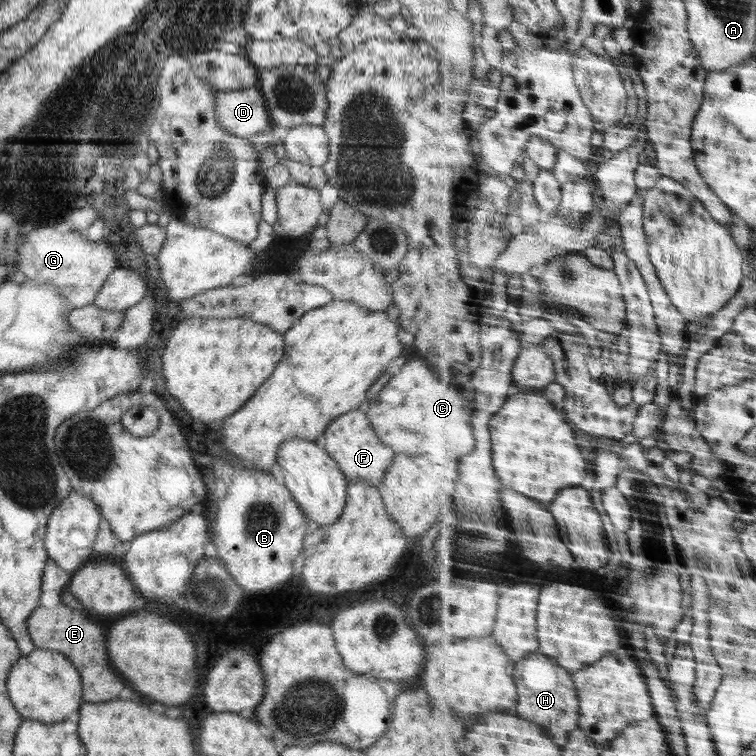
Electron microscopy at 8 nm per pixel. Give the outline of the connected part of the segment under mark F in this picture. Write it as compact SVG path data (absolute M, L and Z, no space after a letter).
M352 409L332 420L326 427L320 443L330 457L338 463L338 468L346 477L346 484L362 482L380 487L386 469L392 464L395 455L390 446L380 441L378 435L374 433L367 414L360 409Z

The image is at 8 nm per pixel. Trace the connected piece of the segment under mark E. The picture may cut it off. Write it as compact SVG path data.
M60 602L51 609L38 605L27 619L28 632L35 647L56 650L76 666L82 677L82 702L106 702L118 698L126 682L110 670L104 630L94 624L84 610L72 609Z

